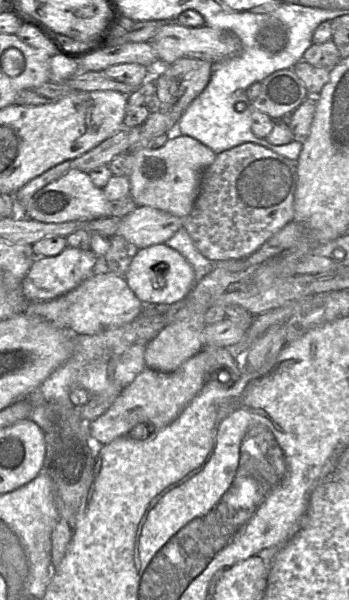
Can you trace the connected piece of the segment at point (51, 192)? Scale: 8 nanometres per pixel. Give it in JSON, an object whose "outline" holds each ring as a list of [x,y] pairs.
{"outline":[[[70,169],[59,179],[47,184],[37,191],[26,206],[27,218],[43,223],[65,223],[70,221],[92,221],[99,218],[109,217],[112,202],[107,199],[103,189],[95,186],[89,174],[78,169]]]}

